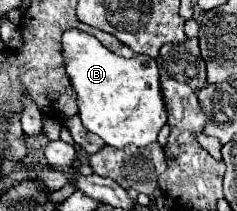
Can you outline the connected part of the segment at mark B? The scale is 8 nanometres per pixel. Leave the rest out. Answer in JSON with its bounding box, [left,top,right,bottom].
[62,28,166,148]

